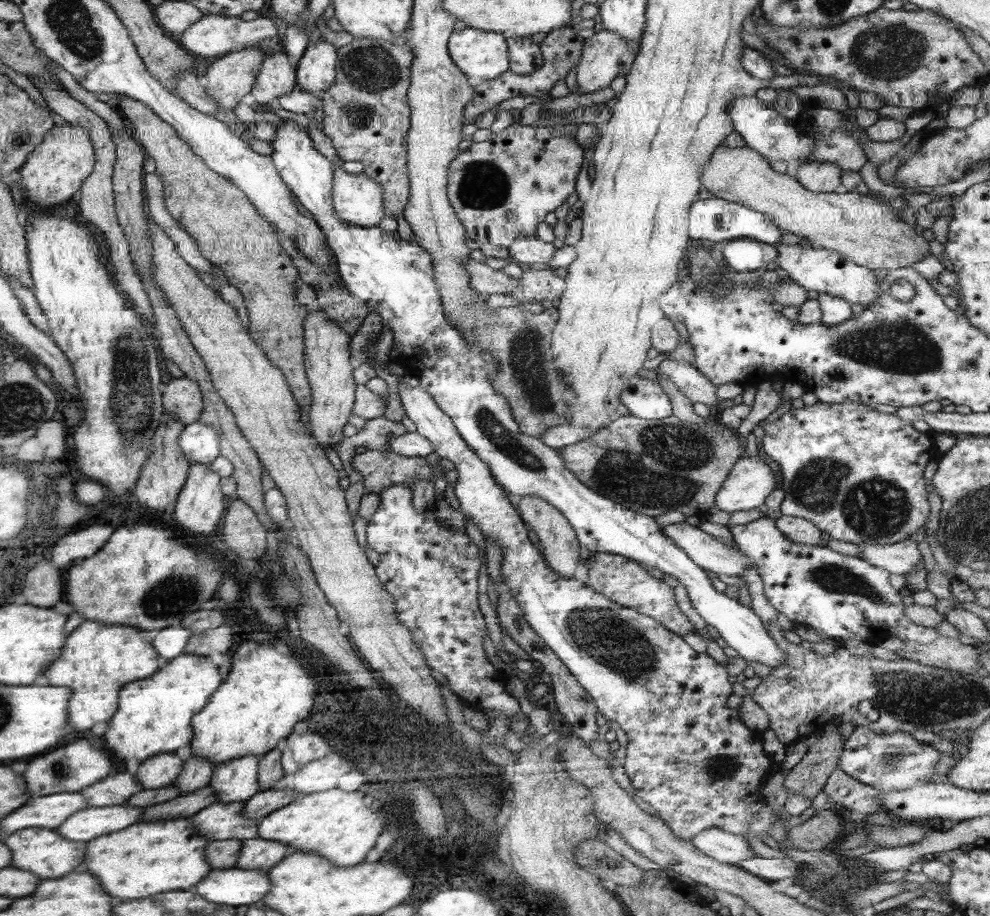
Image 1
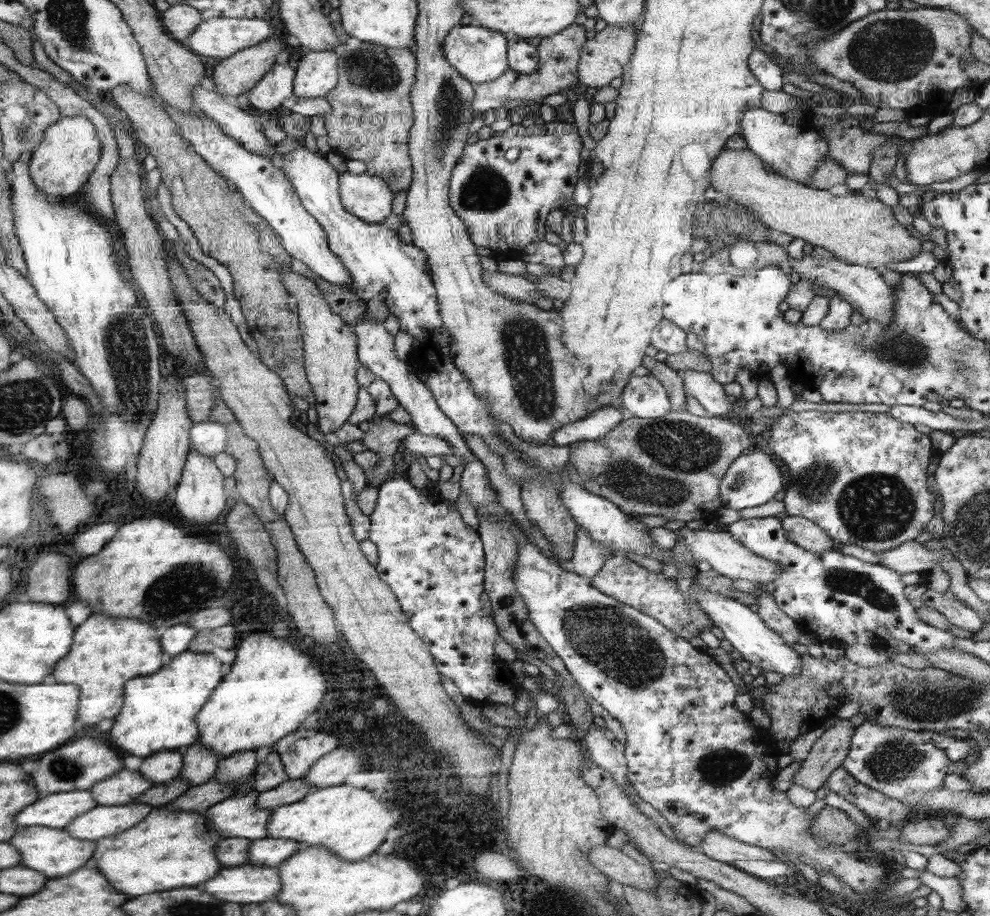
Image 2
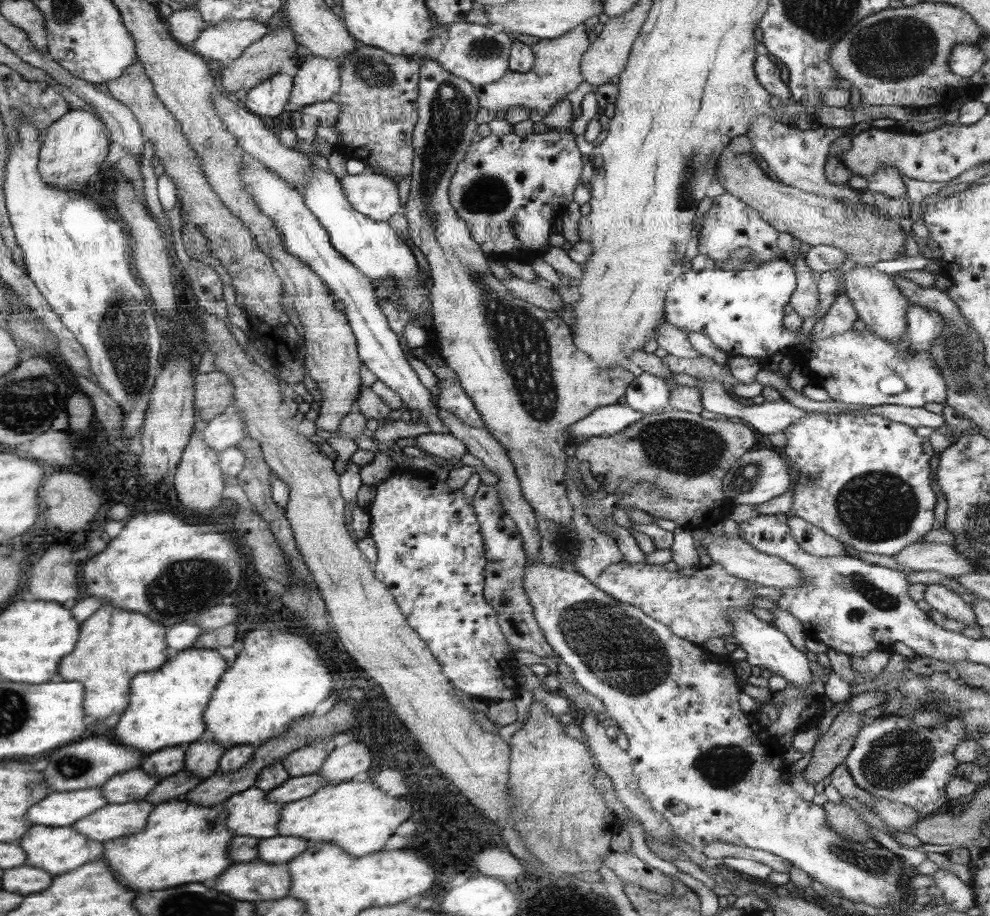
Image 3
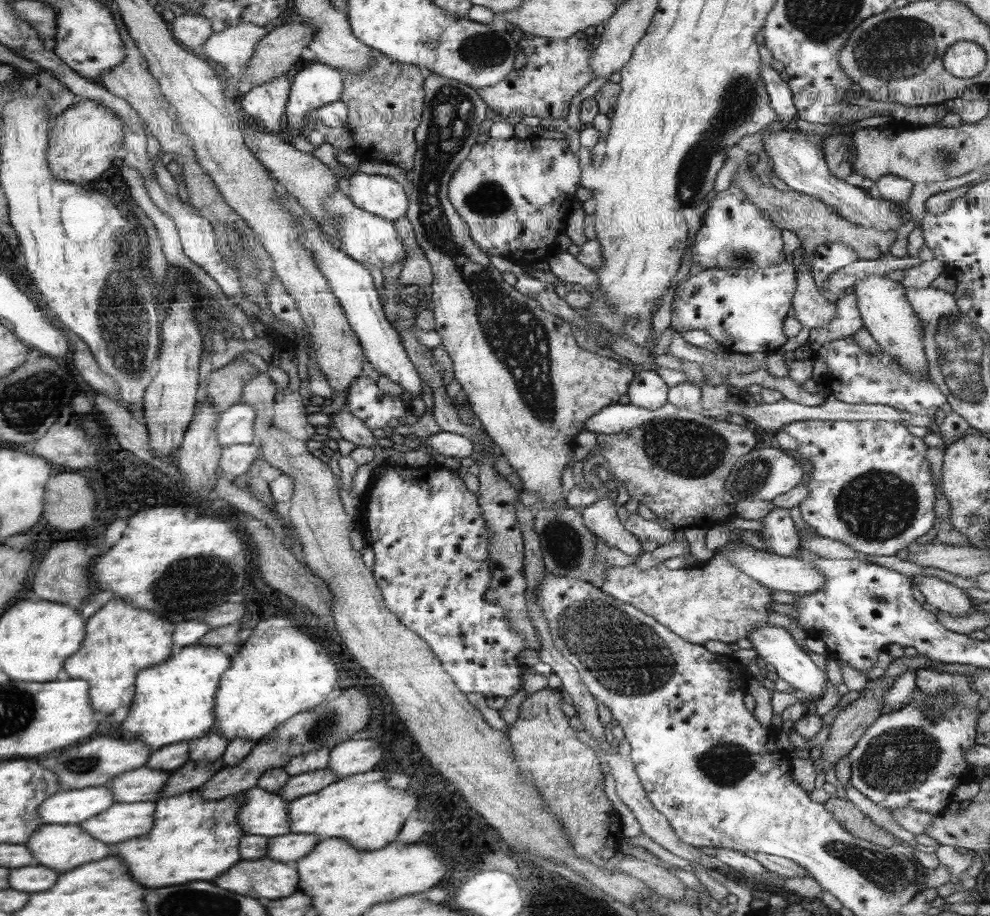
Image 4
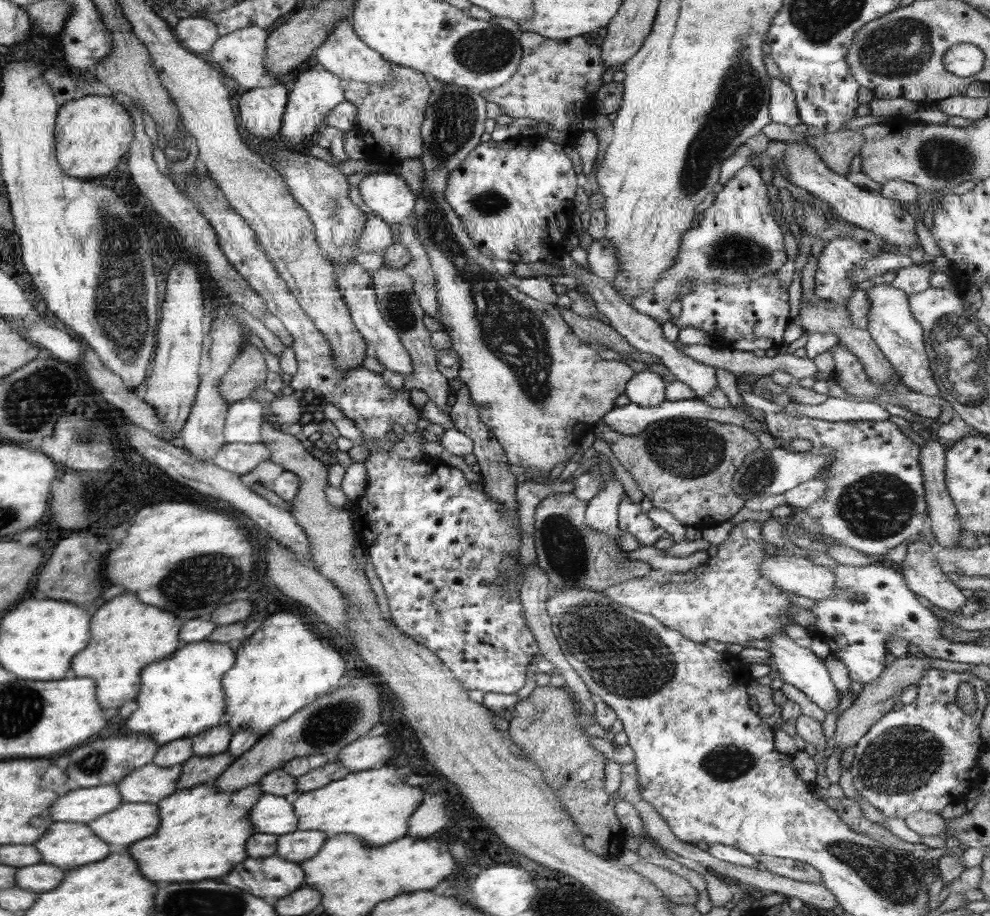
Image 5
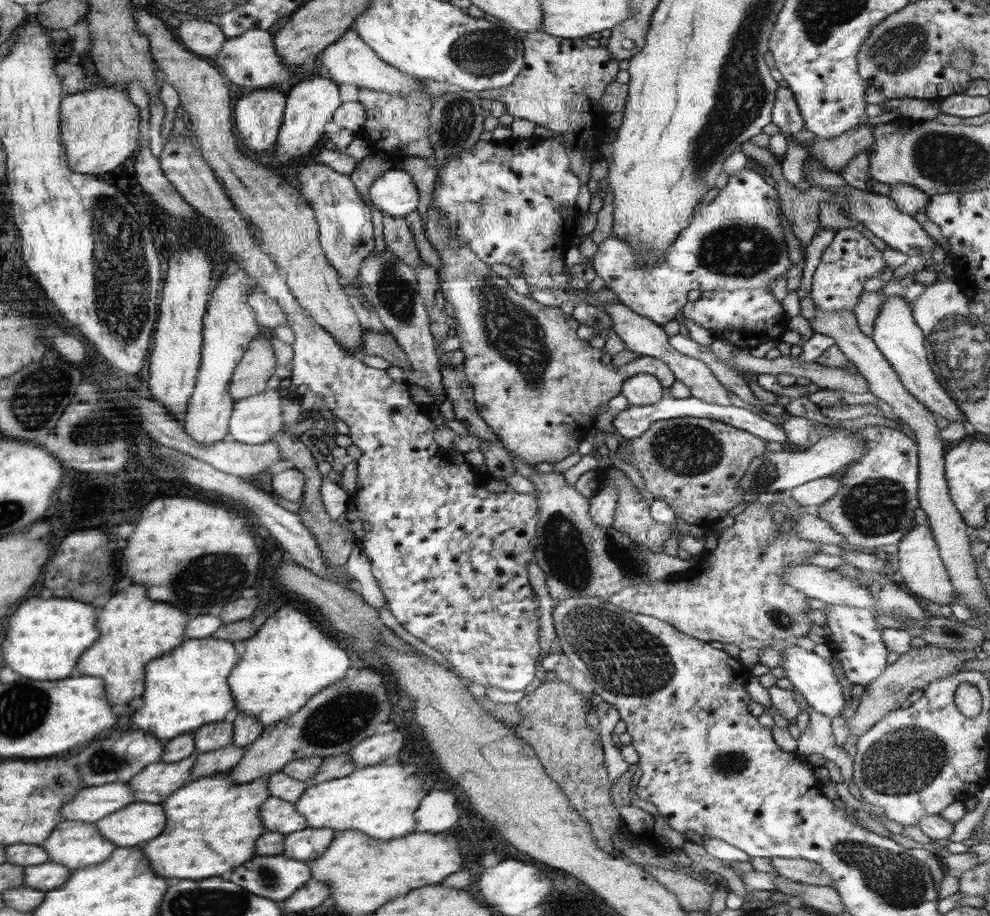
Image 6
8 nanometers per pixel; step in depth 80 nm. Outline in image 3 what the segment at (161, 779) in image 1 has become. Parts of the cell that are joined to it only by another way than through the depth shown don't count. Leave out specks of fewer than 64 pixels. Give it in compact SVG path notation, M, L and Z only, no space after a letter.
M169 746L167 749L150 753L144 758L144 772L160 778L171 777L186 768L186 746Z

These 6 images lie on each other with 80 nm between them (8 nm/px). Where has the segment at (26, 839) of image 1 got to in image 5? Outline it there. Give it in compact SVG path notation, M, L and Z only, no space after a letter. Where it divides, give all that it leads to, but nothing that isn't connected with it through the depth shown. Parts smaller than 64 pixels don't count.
M54 822L52 830L34 846L44 854L46 864L66 870L104 860L110 854L110 846L78 822Z

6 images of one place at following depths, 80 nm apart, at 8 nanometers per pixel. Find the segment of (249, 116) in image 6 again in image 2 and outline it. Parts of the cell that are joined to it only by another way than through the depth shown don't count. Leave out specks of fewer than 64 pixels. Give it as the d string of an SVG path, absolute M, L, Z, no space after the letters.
M286 57L279 59L259 85L248 91L251 111L255 108L255 112L260 110L265 116L286 105L285 103L294 97L294 81L294 65L288 65Z

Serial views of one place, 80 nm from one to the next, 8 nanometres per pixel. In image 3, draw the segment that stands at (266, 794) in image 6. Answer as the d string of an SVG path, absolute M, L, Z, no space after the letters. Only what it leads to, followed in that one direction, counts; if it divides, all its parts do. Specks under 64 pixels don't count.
M176 798L154 805L152 822L148 822L140 834L104 844L104 860L116 870L120 882L138 892L206 882L220 876L232 864L228 858L228 844L234 834L226 826L227 816L222 804L205 807Z

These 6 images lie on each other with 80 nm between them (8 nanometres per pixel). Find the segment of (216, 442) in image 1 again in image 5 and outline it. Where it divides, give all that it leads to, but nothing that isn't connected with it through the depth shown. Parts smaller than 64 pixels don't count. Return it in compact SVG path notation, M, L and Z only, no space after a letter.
M239 399L230 404L226 421L226 443L256 444L263 440L263 422L267 412L259 400Z

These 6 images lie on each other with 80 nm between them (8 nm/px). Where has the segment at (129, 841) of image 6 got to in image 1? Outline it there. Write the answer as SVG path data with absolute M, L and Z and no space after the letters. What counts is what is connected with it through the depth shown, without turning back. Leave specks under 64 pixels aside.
M116 805L103 807L88 807L76 812L64 826L60 826L60 834L72 840L92 840L102 834L124 830L136 824L143 817L145 808Z

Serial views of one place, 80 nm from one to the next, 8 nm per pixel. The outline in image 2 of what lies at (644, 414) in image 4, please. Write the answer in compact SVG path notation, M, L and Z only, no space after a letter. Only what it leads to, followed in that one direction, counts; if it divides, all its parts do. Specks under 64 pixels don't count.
M608 405L596 409L588 418L564 425L553 434L553 441L558 446L571 445L575 442L604 438L612 429L618 427L628 413Z

